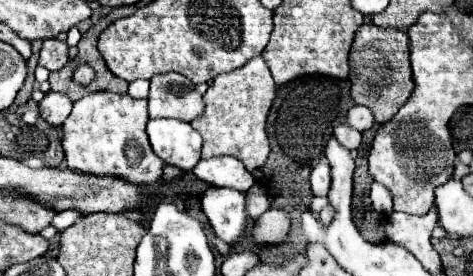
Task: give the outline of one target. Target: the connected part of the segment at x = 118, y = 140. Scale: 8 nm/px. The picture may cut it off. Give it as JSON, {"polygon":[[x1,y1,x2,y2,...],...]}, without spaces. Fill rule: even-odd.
{"polygon":[[110,91,88,93,74,103,72,113,62,125,62,147,66,153,68,169,88,175,110,175,136,185,154,183,162,175,164,161,156,153,152,153,146,135,146,121,146,99,134,99,130,95]]}

